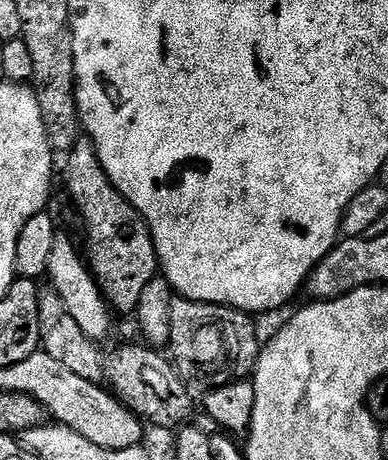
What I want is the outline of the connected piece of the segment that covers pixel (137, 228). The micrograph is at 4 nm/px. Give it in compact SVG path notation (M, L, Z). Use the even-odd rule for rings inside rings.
M82 135L69 150L66 161L66 185L78 207L78 213L86 224L84 253L94 280L98 282L102 296L115 314L137 310L144 287L159 276L158 252L146 220L132 207L122 192L108 179L89 137Z

